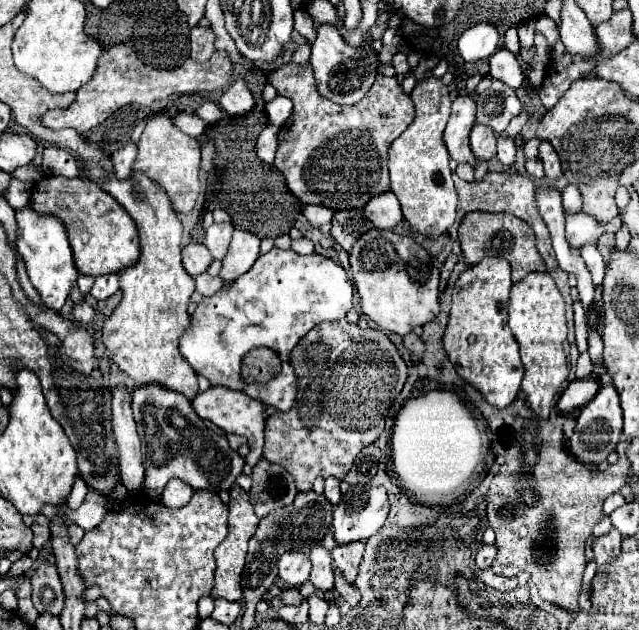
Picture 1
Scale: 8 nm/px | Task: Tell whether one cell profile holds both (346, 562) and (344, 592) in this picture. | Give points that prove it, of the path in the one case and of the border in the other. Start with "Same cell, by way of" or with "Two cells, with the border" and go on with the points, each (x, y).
Two cells, with the border (333, 566), (341, 570), (347, 582), (355, 583)

